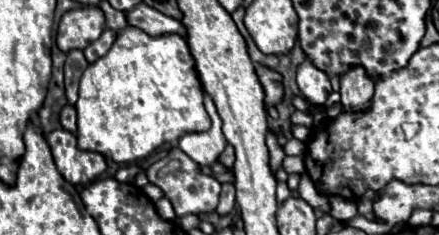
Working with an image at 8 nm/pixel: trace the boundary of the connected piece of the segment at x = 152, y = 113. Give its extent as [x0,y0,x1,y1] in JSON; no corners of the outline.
[75,27,211,163]

